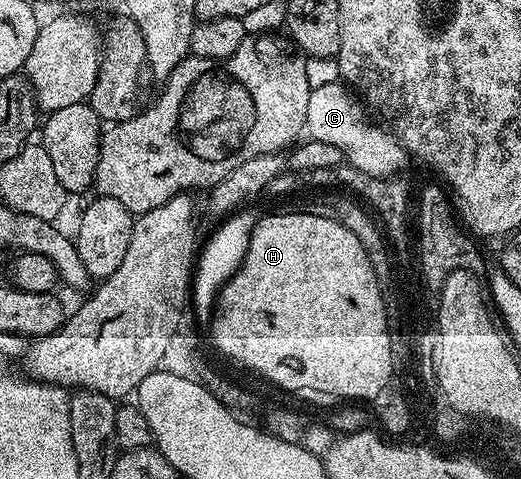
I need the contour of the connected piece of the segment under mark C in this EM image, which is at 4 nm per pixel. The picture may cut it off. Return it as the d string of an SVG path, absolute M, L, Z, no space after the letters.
M341 82L320 85L313 88L308 97L306 131L309 138L328 141L342 148L345 162L356 170L374 178L397 176L406 167L406 159L408 160L406 148L385 126L377 122L369 123L366 115L368 116L367 108L355 98L349 86Z

